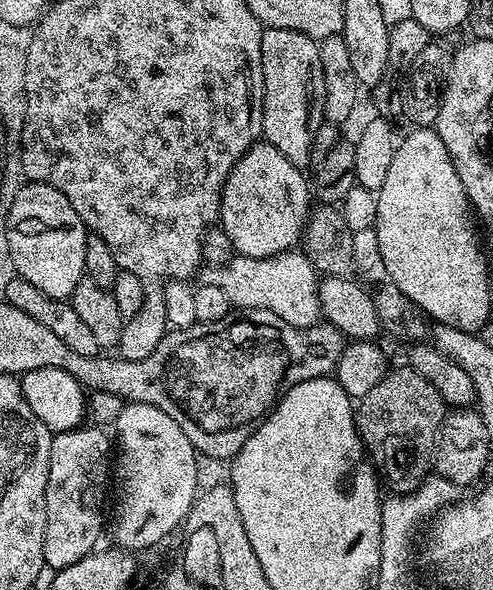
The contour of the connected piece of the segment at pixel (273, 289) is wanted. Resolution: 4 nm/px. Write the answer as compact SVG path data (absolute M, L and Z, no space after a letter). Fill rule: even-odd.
M299 251L283 252L277 256L266 258L250 258L249 256L233 255L220 267L209 267L208 273L202 277L203 283L218 286L222 294L226 294L229 305L250 308L265 308L282 318L295 328L309 328L321 319L320 299L316 293L318 273L316 265L307 255Z

